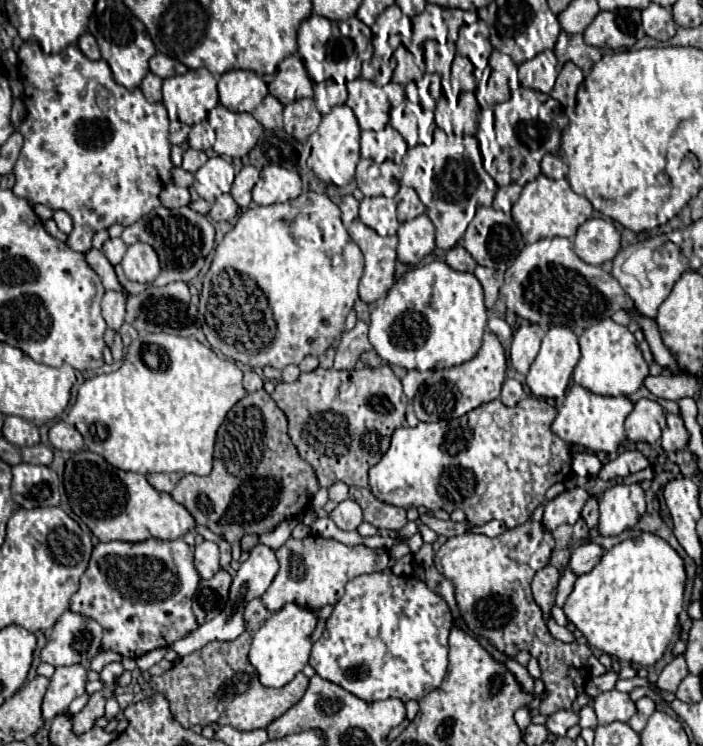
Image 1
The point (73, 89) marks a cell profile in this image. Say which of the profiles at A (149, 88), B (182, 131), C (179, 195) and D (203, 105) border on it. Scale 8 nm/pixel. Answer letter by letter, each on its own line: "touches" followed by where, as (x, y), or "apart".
A: touches (146, 98)
B: touches (168, 134)
C: touches (161, 191)
D: touches (165, 110)

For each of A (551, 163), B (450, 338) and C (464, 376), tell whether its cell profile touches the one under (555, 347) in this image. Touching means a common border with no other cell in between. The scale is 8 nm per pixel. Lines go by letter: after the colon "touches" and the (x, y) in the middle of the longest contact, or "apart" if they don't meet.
A: apart
B: apart
C: apart

